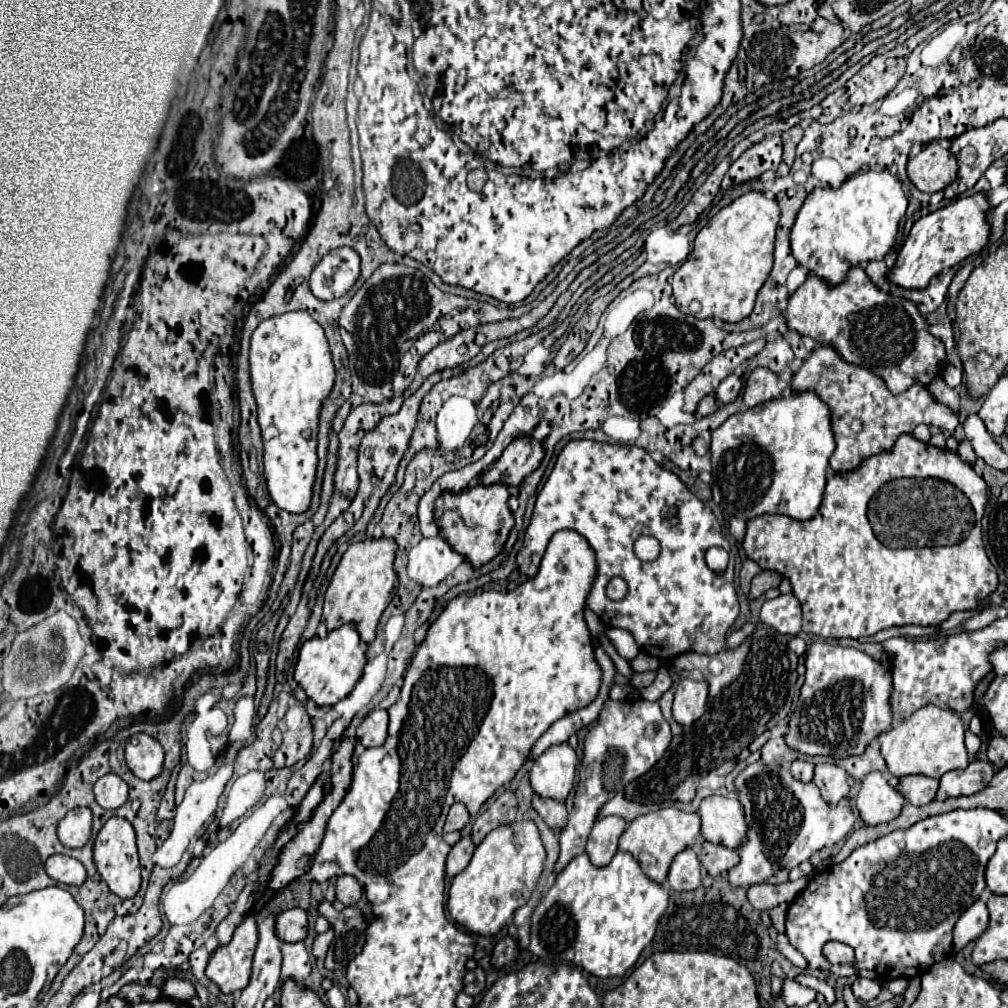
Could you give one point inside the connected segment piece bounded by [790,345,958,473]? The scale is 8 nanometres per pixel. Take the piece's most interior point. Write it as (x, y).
(850, 392)

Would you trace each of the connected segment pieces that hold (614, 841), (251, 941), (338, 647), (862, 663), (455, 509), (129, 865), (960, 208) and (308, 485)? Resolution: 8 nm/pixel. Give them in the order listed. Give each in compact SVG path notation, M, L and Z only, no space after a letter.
M604 817L594 823L592 833L586 841L586 853L594 867L606 867L614 853L618 851L618 839L626 829L626 821L622 817Z
M248 915L242 925L234 931L234 937L228 945L216 949L210 955L206 967L206 977L218 985L226 995L242 991L252 973L252 957L258 943L258 929L252 915Z
M348 623L348 625L342 625L334 631L330 631L326 639L312 637L310 641L306 641L300 647L298 663L294 669L294 679L302 685L306 695L316 705L320 705L320 707L322 705L336 705L346 695L350 695L350 691L354 689L358 679L362 677L364 665L366 665L366 655L360 647L358 631L352 623Z
M824 641L812 643L806 655L806 681L800 689L798 705L788 723L786 745L808 757L824 755L832 759L844 759L852 755L862 755L872 739L876 739L884 731L890 731L892 727L890 689L892 689L890 671L872 657L868 657L866 653L854 647L830 645Z
M502 483L496 485L476 485L470 491L462 491L460 495L442 495L436 501L436 523L440 527L442 537L448 545L466 557L474 569L492 561L502 549L508 539L510 529L514 527L514 517L508 507L508 489Z
M112 817L104 823L100 833L96 835L94 843L94 863L98 867L98 873L108 883L110 891L118 897L134 897L140 889L140 863L138 863L138 851L136 851L136 833L130 821Z
M976 193L970 197L960 197L946 207L920 217L898 253L896 265L890 271L890 281L906 289L924 289L940 271L958 265L972 253L978 253L990 239L992 225L988 221L988 213L990 203L986 193Z
M306 311L262 321L250 343L250 375L264 433L264 477L270 497L288 513L304 513L310 507L316 479L320 409L334 387L334 363L322 325Z

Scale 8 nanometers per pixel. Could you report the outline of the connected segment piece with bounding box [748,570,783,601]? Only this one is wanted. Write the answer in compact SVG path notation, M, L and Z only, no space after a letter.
M763 570L752 579L752 587L750 587L748 599L750 599L750 601L752 601L752 599L758 599L762 593L766 593L766 591L771 588L777 588L782 579L783 577L774 571Z

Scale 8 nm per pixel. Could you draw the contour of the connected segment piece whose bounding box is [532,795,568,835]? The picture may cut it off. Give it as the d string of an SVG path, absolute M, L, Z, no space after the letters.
M534 795L532 807L538 811L538 815L546 821L546 825L548 825L556 835L558 835L558 833L562 831L562 827L566 825L568 813L566 813L564 803L560 803L560 801L550 801L550 799L546 799L546 797Z

